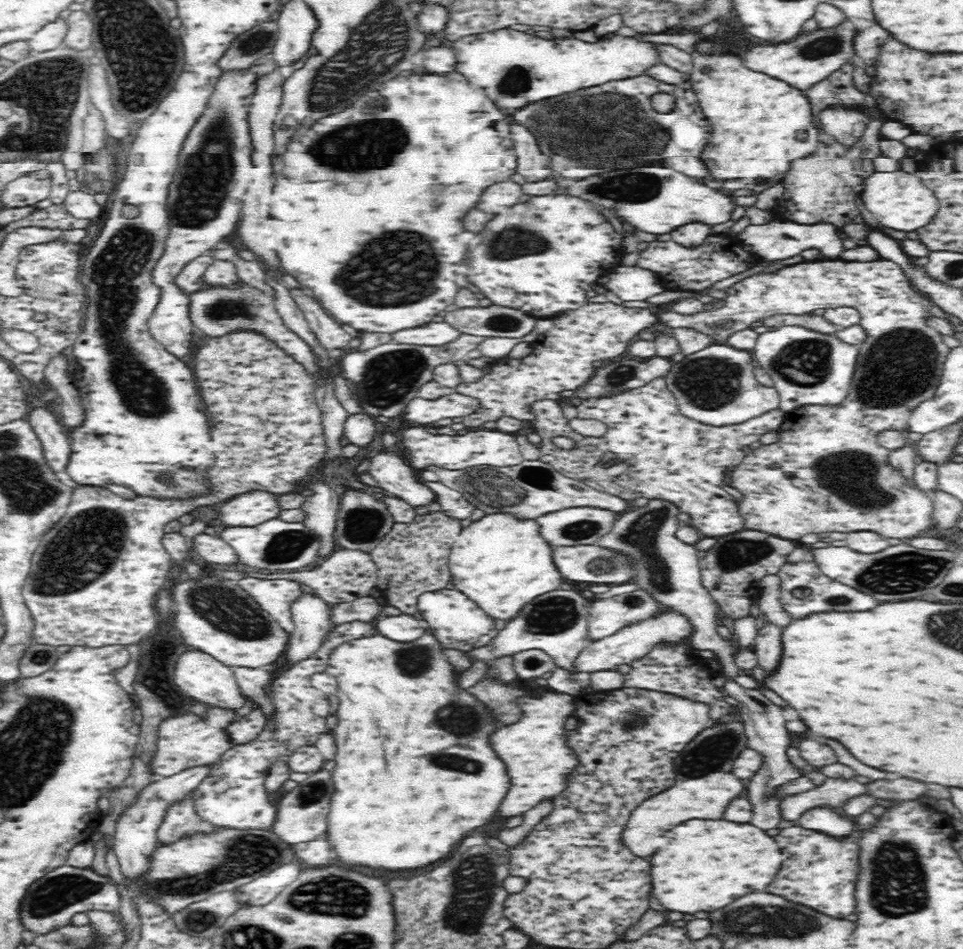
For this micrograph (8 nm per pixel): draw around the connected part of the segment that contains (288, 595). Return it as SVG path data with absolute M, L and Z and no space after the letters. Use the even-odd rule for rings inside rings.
M244 578L240 586L280 625L288 635L293 631L289 604L305 589L299 582L290 580L261 580Z

